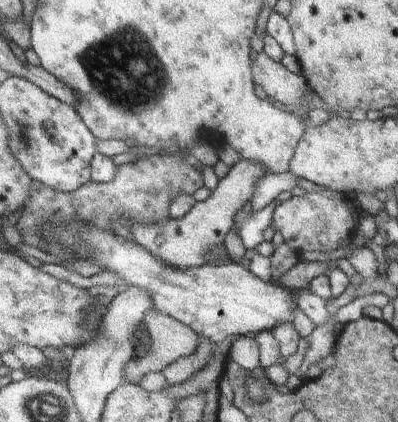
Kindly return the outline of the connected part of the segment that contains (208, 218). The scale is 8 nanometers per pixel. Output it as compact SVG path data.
M241 159L231 168L227 178L219 180L213 193L204 202L196 202L194 208L183 218L171 218L156 225L139 222L130 224L131 221L124 218L122 224L128 228L135 242L146 248L150 254L168 262L170 266L176 266L176 268L204 266L207 264L206 254L218 244L223 244L228 232L236 228L234 226L236 214L252 201L254 190L256 190L254 186L264 176L267 176L266 170L258 162Z

